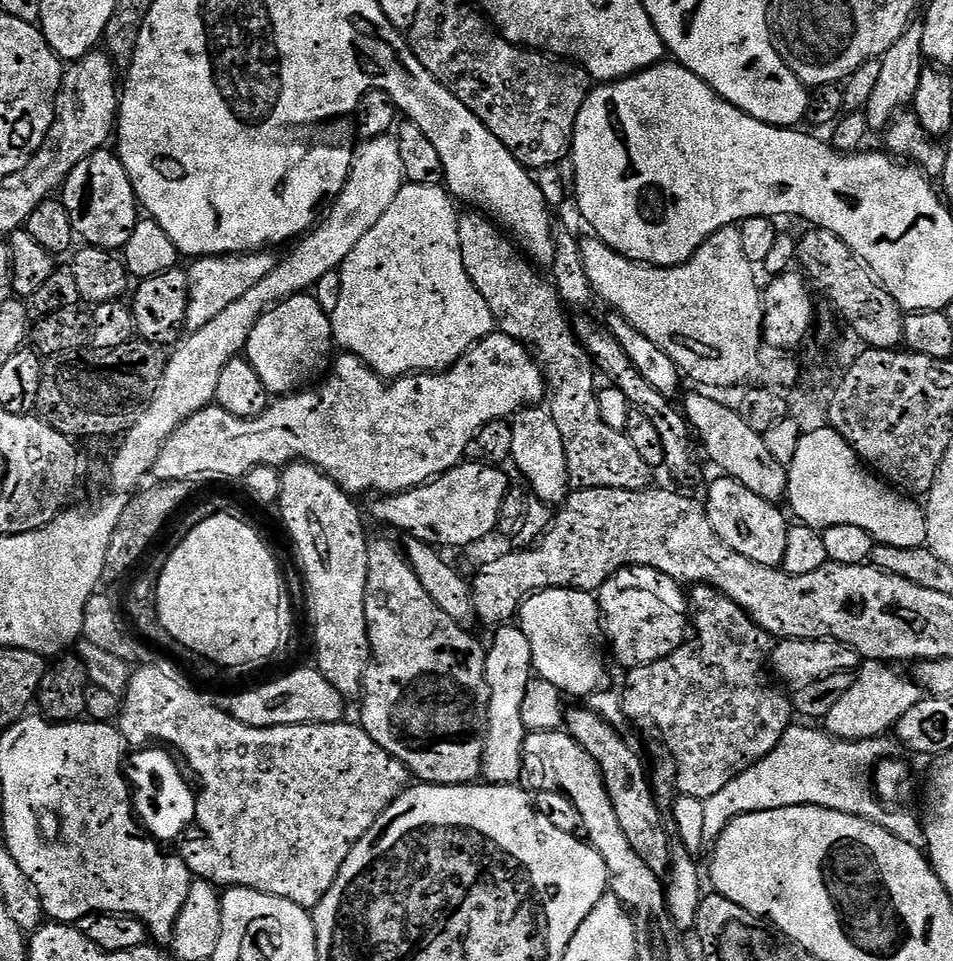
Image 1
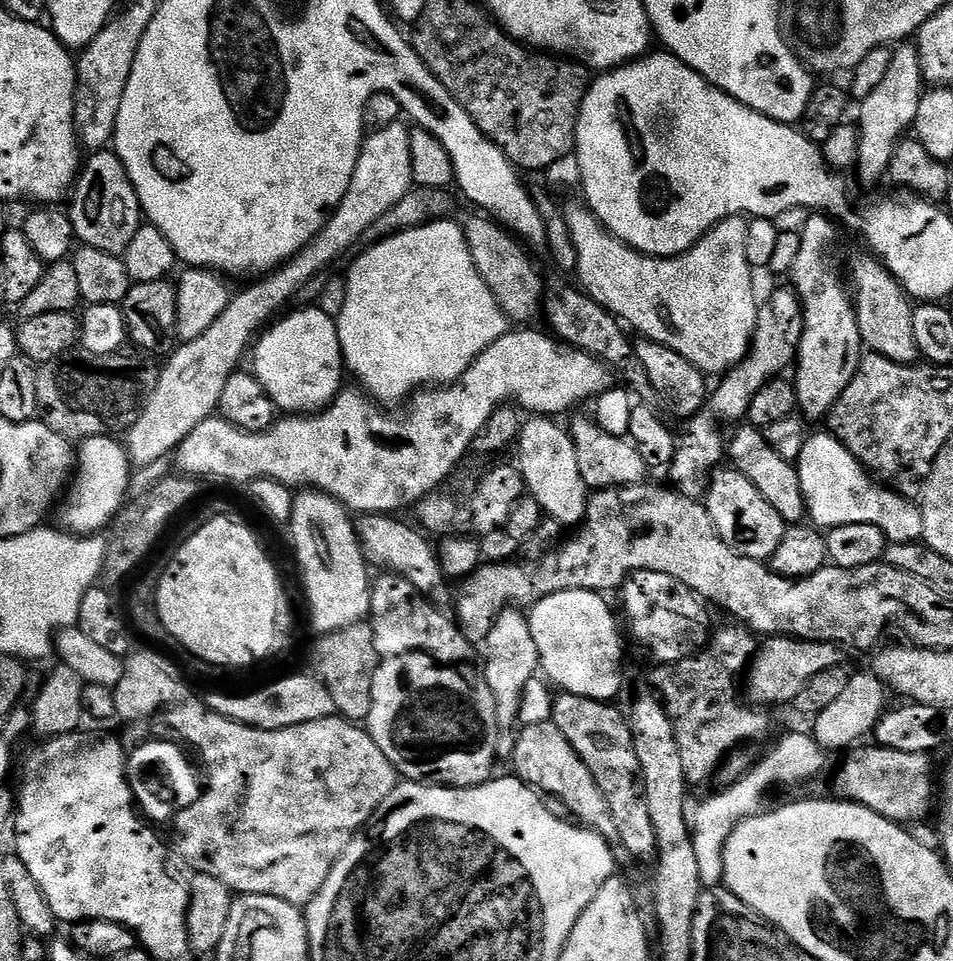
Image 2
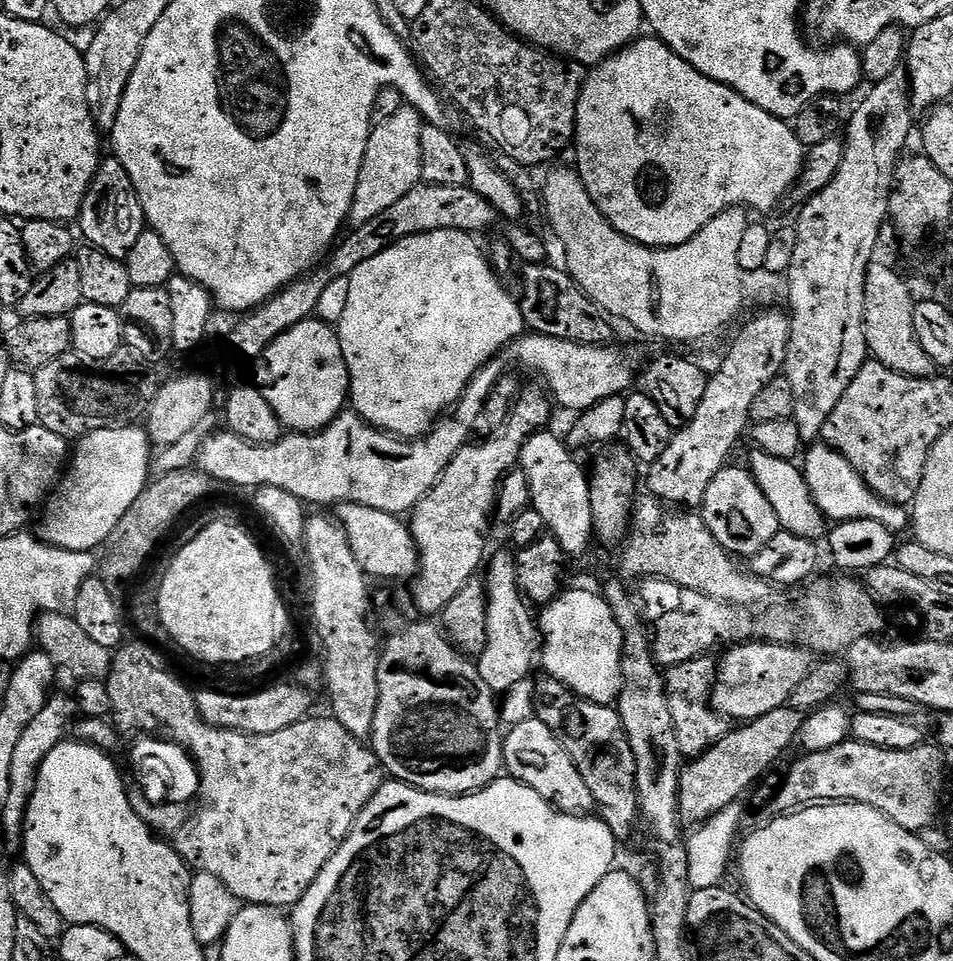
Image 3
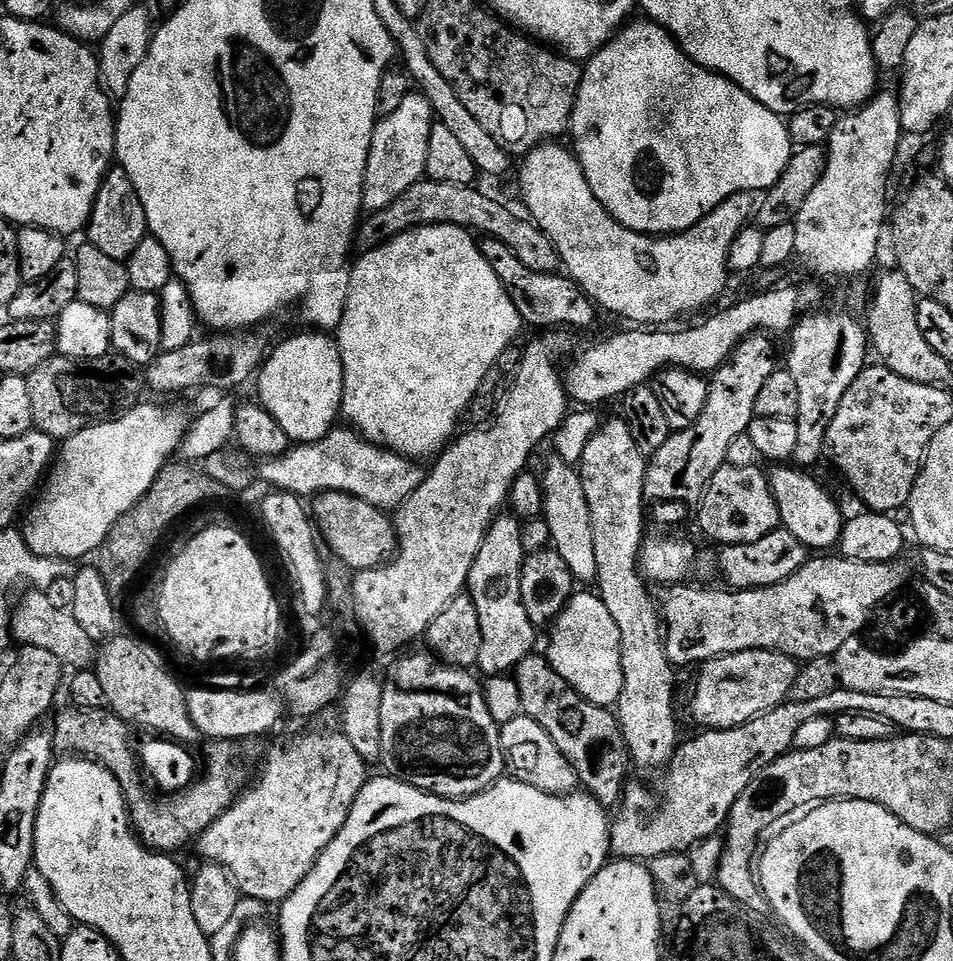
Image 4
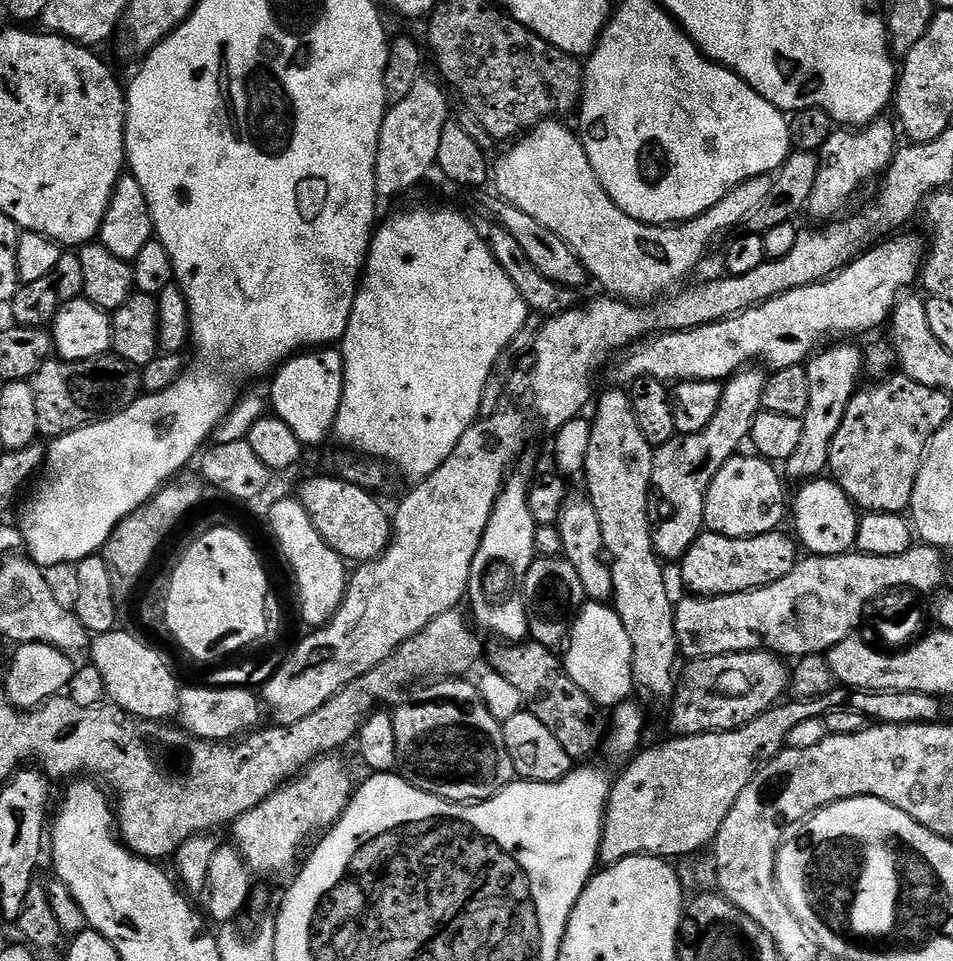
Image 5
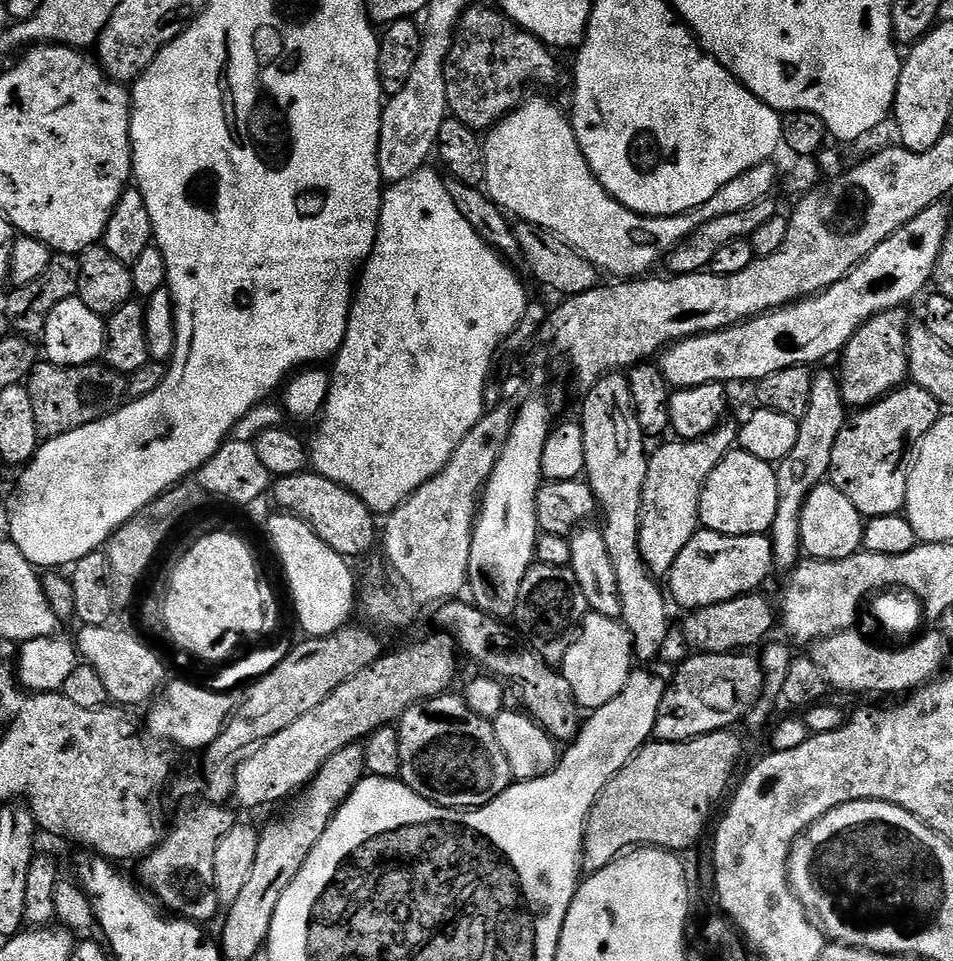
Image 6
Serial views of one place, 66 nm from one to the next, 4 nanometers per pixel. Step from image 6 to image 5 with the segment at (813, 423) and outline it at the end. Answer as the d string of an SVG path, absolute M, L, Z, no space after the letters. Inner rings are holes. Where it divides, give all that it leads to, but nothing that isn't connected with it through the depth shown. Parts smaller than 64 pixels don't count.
M833 343L817 351L807 361L810 406L806 406L802 438L798 441L794 454L790 454L790 458L782 464L783 475L789 481L792 479L796 480L795 482L807 482L819 477L828 467L830 442L834 442L834 434L838 434L838 426L842 426L842 414L846 414L846 406L850 398L858 390L856 382L860 376L862 377L864 367L864 352L856 349L852 344L855 343Z

